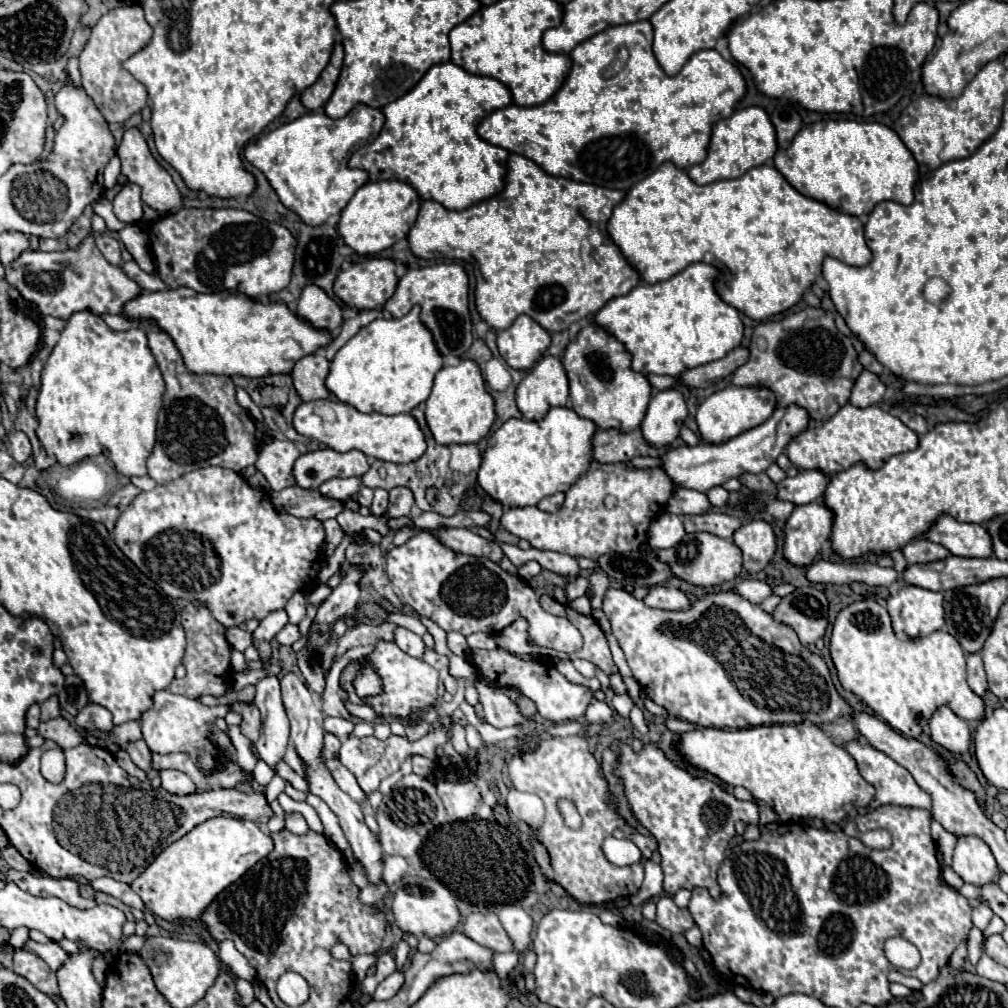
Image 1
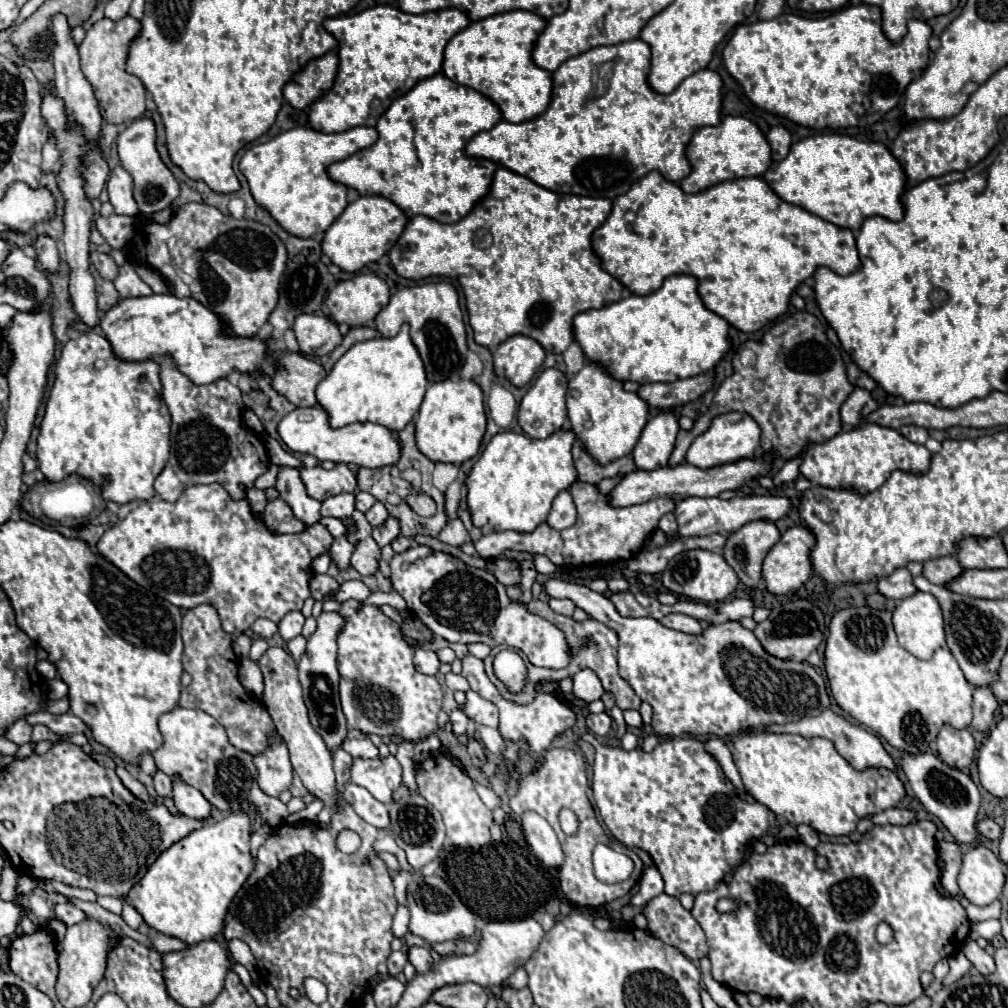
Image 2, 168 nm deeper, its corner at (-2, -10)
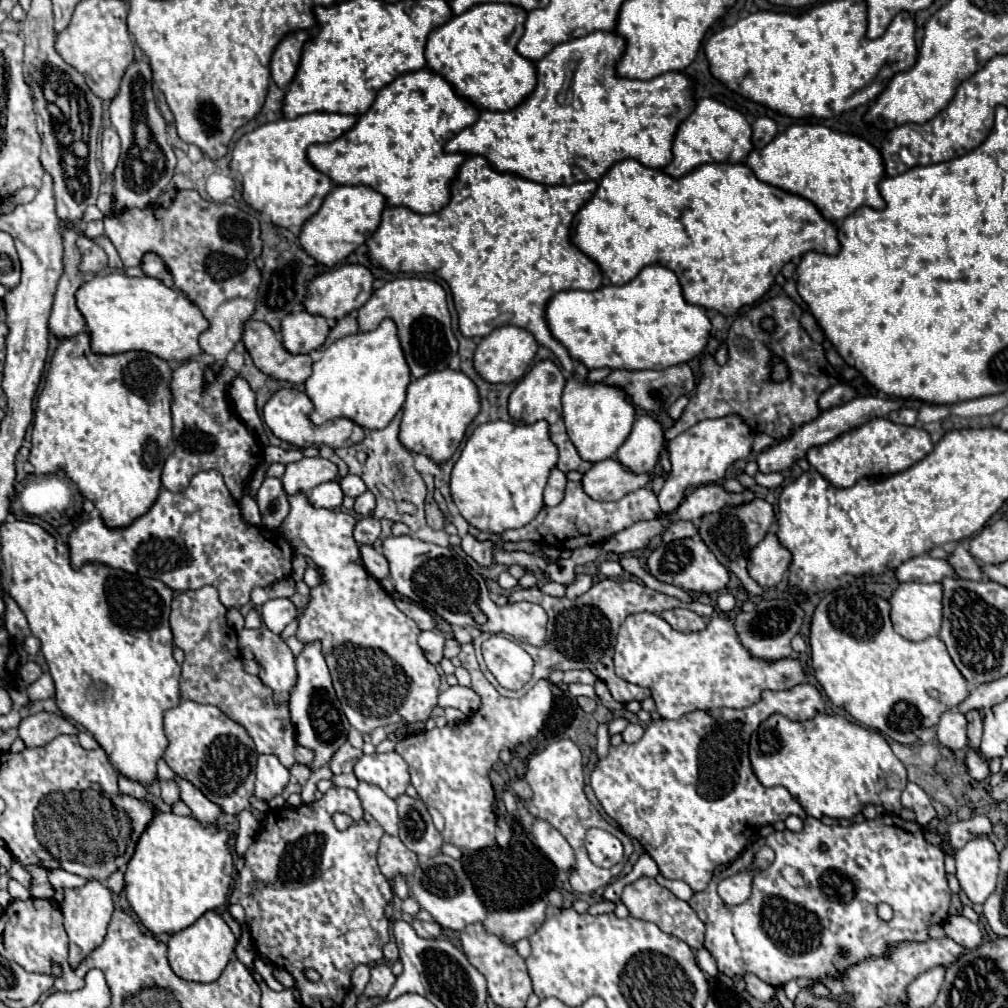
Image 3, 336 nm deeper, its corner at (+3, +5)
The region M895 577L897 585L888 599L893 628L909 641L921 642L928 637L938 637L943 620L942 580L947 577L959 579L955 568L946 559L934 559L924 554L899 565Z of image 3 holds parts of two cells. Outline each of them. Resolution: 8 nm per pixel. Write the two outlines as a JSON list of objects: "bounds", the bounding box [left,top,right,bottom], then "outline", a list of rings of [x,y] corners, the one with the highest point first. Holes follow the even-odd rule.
[{"bounds":[895,554,959,583],"outline":[[[929,554],[913,557],[905,561],[895,570],[897,583],[919,582],[935,583],[942,582],[947,577],[959,579],[954,567],[946,559],[930,557]]]},{"bounds":[888,582,943,642],"outline":[[[942,582],[897,583],[893,594],[888,599],[890,604],[890,619],[893,628],[909,641],[921,642],[928,637],[938,637],[943,620],[943,586]]]}]

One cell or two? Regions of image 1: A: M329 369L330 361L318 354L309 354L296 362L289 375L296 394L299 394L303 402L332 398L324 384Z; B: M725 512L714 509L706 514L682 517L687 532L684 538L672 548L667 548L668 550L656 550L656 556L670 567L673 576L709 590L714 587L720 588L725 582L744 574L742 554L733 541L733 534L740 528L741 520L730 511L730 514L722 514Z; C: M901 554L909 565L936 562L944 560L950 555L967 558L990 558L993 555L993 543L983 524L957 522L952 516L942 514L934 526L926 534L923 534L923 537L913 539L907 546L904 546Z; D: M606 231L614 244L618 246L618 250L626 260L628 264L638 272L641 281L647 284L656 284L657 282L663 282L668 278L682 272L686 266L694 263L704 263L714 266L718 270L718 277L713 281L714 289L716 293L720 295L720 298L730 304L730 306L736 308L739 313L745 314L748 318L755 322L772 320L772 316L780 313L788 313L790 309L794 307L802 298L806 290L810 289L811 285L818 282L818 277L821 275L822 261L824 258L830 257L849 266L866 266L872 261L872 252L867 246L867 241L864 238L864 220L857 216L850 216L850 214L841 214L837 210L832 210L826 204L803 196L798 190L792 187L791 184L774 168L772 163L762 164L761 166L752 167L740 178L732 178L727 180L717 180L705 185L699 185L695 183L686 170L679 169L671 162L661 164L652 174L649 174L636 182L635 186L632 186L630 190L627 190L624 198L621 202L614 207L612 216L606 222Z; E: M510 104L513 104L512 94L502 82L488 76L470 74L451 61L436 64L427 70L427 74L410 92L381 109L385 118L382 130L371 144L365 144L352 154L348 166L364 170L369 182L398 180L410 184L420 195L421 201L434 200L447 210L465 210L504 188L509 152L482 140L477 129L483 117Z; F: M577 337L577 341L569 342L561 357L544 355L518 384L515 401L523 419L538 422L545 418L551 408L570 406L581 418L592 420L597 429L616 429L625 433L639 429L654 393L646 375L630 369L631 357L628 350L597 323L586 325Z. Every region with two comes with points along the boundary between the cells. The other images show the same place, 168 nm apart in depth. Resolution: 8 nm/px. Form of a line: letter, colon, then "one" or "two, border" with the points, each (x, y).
A: one
B: two, border (687, 533), (708, 531), (725, 539), (732, 539)
C: two, border (923, 537), (936, 543), (941, 543), (951, 554)
D: one
E: one
F: two, border (561, 357), (561, 364), (565, 369), (568, 380), (569, 405)

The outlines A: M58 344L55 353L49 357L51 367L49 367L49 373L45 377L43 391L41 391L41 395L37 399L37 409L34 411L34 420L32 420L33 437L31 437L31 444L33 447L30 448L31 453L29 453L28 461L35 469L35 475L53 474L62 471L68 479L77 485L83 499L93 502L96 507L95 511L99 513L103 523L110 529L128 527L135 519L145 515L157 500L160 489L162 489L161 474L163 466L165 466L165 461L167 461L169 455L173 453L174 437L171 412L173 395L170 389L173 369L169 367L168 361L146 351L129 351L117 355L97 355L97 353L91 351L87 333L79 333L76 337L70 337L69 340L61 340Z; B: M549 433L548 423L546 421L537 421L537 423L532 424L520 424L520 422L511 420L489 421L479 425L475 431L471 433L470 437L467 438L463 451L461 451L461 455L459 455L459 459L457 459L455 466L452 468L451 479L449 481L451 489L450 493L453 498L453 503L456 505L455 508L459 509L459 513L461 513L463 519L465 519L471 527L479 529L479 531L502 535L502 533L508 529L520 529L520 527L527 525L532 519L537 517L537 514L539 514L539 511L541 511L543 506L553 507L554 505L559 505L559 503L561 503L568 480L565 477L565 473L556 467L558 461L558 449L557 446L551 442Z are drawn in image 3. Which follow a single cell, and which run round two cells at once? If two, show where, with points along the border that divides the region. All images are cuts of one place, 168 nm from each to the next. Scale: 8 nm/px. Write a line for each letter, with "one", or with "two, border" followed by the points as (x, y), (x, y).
A: one
B: two, border (555, 465), (549, 472), (543, 489), (544, 505)

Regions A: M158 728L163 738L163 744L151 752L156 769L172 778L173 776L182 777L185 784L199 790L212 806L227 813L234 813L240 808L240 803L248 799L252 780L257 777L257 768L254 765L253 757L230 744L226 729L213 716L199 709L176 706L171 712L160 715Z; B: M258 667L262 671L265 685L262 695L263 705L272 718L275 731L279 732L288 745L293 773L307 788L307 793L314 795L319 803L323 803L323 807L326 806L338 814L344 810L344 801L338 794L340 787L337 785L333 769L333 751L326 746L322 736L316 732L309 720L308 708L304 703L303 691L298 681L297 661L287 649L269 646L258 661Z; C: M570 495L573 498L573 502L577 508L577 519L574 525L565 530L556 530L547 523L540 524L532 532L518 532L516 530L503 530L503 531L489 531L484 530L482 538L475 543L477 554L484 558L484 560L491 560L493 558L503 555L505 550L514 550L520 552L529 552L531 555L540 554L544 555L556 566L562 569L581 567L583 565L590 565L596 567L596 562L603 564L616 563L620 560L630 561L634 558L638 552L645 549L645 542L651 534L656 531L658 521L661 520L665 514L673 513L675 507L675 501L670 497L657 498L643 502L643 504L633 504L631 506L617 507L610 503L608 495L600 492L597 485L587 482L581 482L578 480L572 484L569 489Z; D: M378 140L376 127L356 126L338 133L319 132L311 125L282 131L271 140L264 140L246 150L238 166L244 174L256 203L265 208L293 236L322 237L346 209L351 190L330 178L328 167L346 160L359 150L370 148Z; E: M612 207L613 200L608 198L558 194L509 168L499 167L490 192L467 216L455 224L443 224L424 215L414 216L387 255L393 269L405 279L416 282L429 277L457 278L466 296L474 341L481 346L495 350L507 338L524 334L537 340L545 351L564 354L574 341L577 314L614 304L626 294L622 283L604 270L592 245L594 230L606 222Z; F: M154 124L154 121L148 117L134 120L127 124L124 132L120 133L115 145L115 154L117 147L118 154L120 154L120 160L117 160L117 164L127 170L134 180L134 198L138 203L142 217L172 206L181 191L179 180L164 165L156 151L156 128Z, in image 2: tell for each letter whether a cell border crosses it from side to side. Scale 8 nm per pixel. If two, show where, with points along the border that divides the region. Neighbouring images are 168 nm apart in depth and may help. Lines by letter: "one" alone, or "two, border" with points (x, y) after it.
A: one
B: one
C: one
D: one
E: one
F: one

